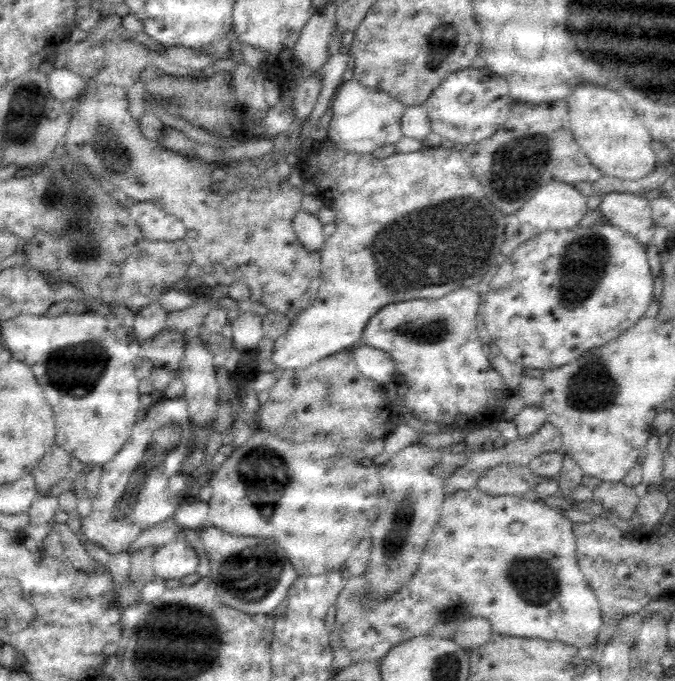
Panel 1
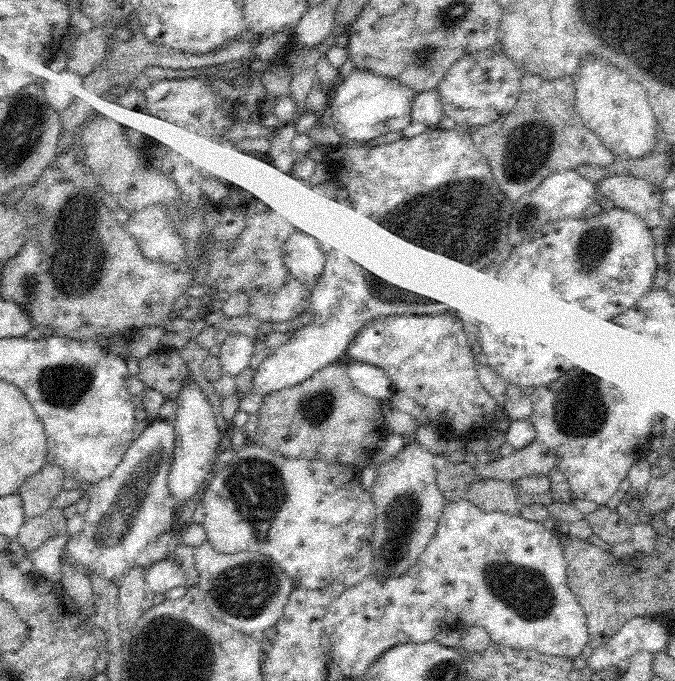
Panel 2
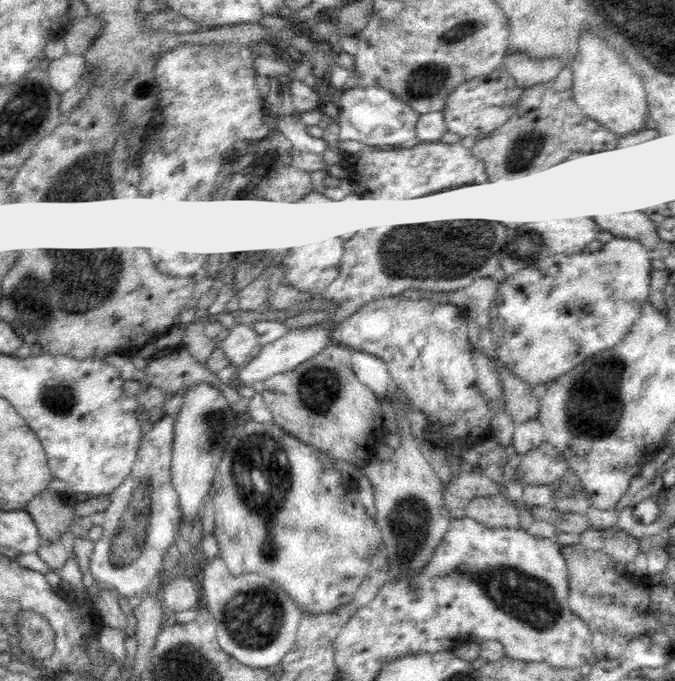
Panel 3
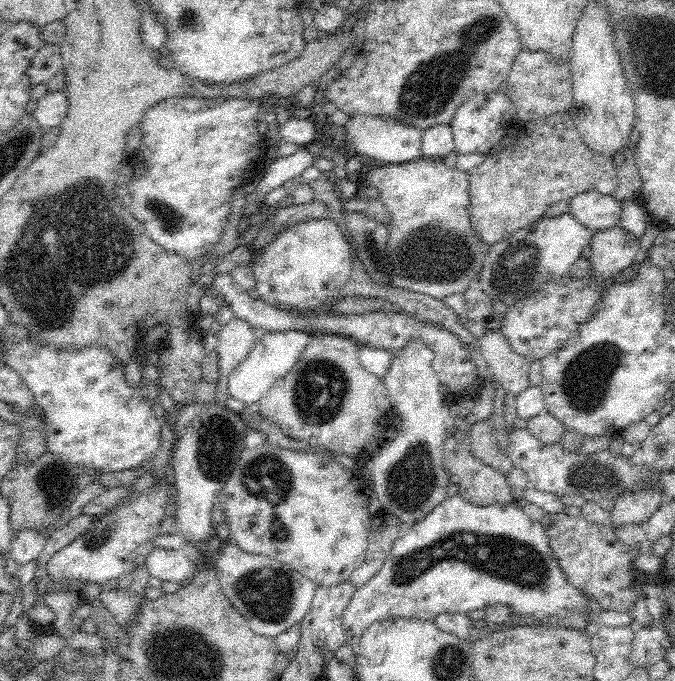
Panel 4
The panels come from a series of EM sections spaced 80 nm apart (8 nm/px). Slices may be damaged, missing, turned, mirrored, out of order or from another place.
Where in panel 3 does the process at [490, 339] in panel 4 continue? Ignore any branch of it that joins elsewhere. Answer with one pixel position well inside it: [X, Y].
[518, 398]

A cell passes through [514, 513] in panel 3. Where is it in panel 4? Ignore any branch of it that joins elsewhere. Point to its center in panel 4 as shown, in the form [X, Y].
[477, 482]

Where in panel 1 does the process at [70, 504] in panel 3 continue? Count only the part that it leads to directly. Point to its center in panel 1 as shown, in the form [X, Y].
[55, 465]

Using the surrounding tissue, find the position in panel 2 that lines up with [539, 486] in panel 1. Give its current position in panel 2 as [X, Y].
[530, 503]

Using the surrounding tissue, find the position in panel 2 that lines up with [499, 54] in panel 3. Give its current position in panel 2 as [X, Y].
[498, 39]

